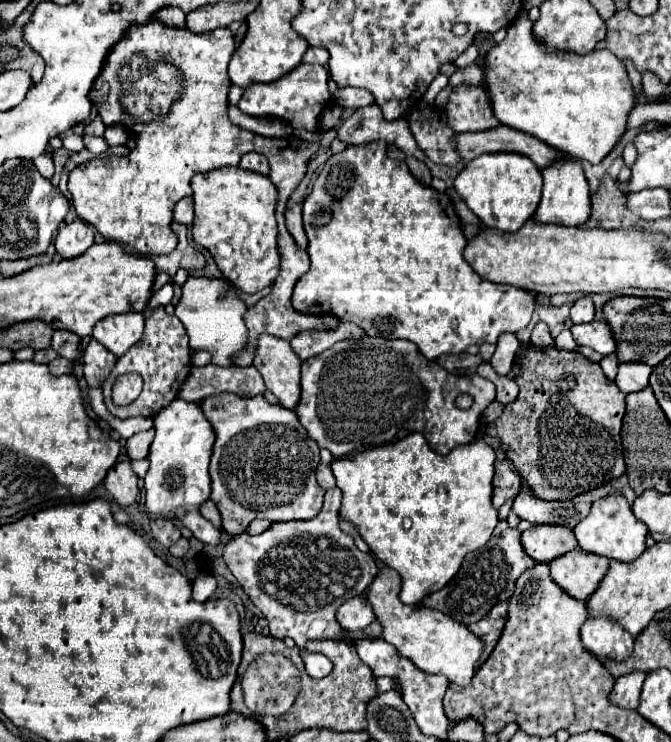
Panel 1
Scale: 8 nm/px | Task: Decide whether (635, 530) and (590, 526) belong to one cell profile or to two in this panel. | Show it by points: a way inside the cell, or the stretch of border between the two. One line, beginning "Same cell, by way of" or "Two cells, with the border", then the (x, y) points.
Same cell, by way of (612, 526)

